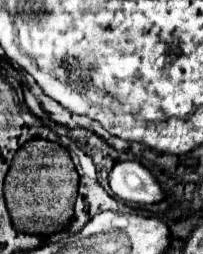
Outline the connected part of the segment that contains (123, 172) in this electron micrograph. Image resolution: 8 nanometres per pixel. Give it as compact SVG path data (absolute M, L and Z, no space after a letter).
M138 161L116 163L108 175L108 181L110 181L112 193L122 201L156 203L164 197L158 181Z

